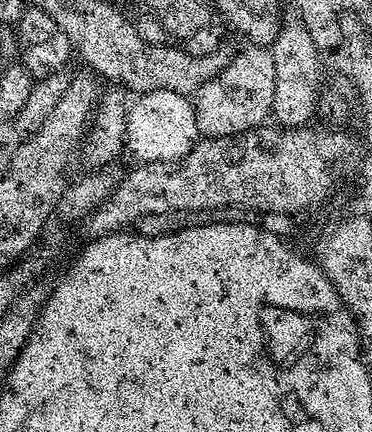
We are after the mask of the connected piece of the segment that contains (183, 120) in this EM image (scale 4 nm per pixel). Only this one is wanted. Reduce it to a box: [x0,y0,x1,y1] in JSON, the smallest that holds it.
[125,90,200,163]

